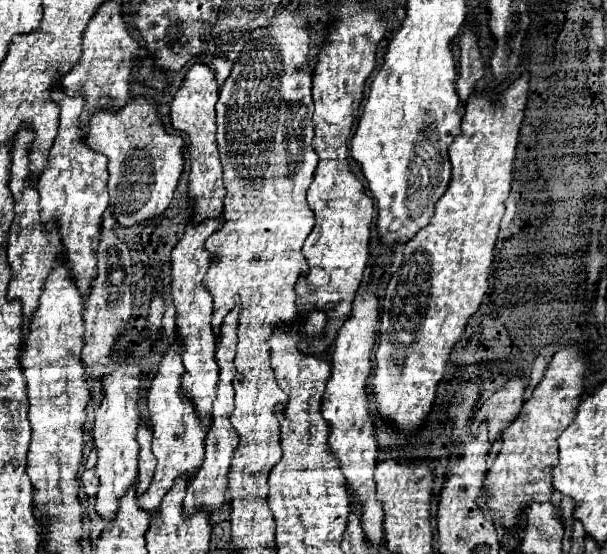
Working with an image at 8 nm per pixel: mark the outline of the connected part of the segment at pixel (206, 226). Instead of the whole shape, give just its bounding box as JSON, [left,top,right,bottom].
[172,216,224,428]

